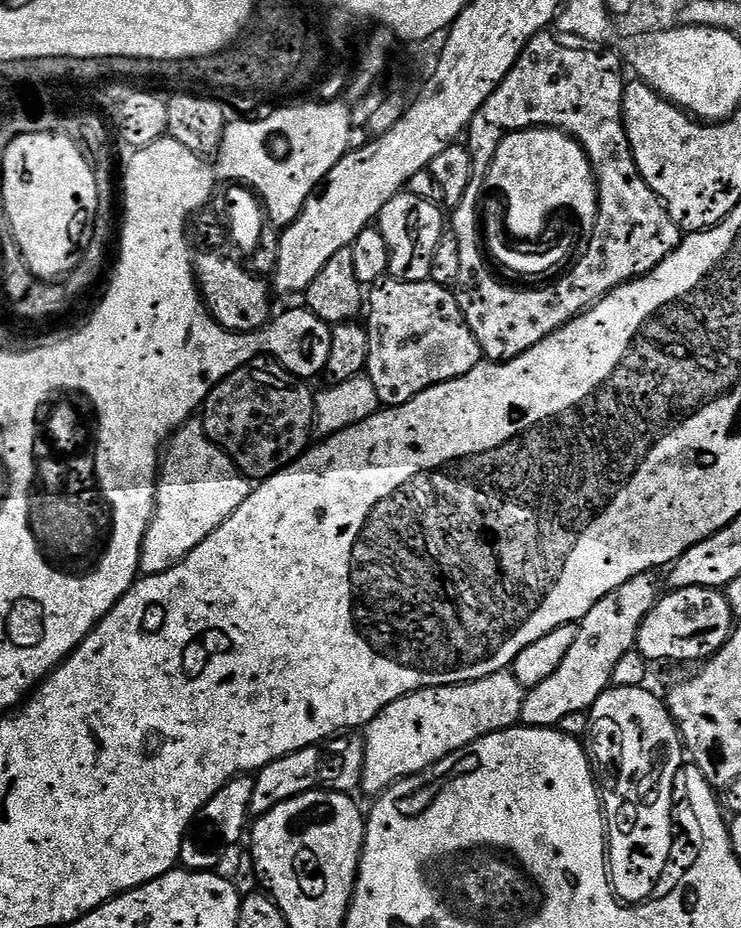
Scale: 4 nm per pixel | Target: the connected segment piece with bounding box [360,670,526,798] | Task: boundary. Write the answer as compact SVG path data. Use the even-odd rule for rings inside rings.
M511 671L495 672L481 680L471 680L465 684L447 684L441 688L423 688L408 696L390 702L363 729L364 765L360 778L360 788L368 791L372 798L391 788L392 785L408 776L425 772L431 764L473 744L486 734L500 732L504 728L514 728L520 724L522 702L526 690L512 676Z

